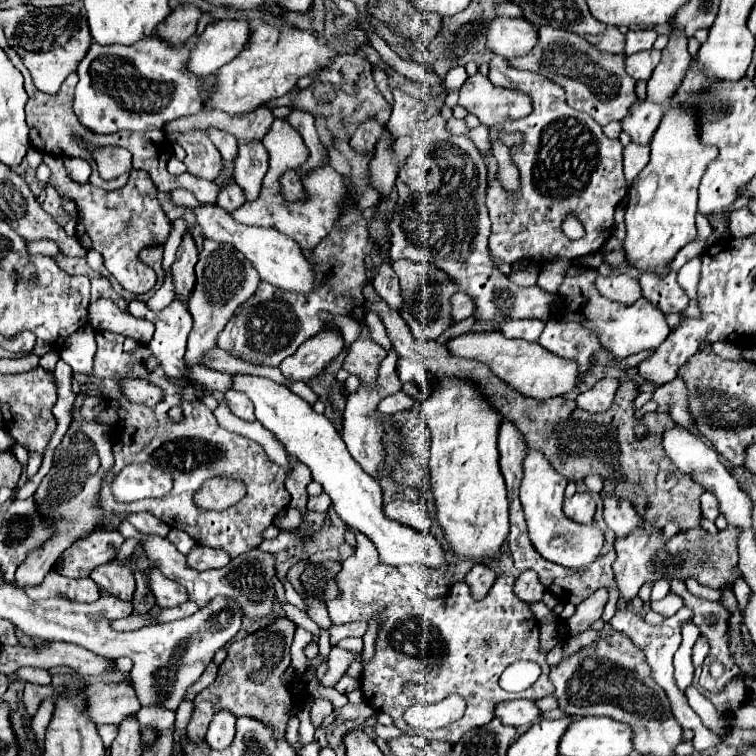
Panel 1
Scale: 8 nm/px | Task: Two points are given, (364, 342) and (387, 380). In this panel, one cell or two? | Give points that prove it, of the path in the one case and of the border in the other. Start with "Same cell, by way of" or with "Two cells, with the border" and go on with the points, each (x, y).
Two cells, with the border (361, 384), (371, 386), (376, 383), (378, 377), (379, 363), (381, 363), (381, 361), (384, 358), (386, 358), (387, 351)

